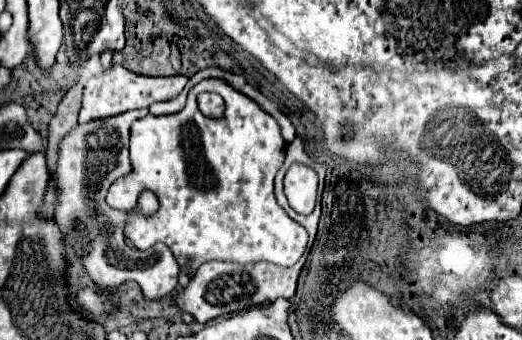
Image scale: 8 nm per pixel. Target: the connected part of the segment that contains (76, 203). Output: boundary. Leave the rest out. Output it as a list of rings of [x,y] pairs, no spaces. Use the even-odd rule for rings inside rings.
[[[131,110],[125,114],[115,114],[111,118],[99,118],[85,124],[77,124],[65,138],[59,142],[59,154],[55,168],[51,170],[51,180],[57,186],[57,214],[55,220],[61,228],[63,238],[71,238],[71,226],[77,220],[83,220],[95,242],[93,254],[83,258],[83,266],[97,284],[99,290],[111,294],[127,280],[135,280],[143,288],[145,300],[161,300],[171,296],[179,282],[179,266],[171,254],[171,250],[163,244],[157,244],[145,252],[131,250],[123,240],[123,224],[127,220],[125,214],[111,210],[105,202],[105,194],[111,182],[119,176],[131,172],[129,164],[129,126],[133,120],[143,118],[149,110]]]

